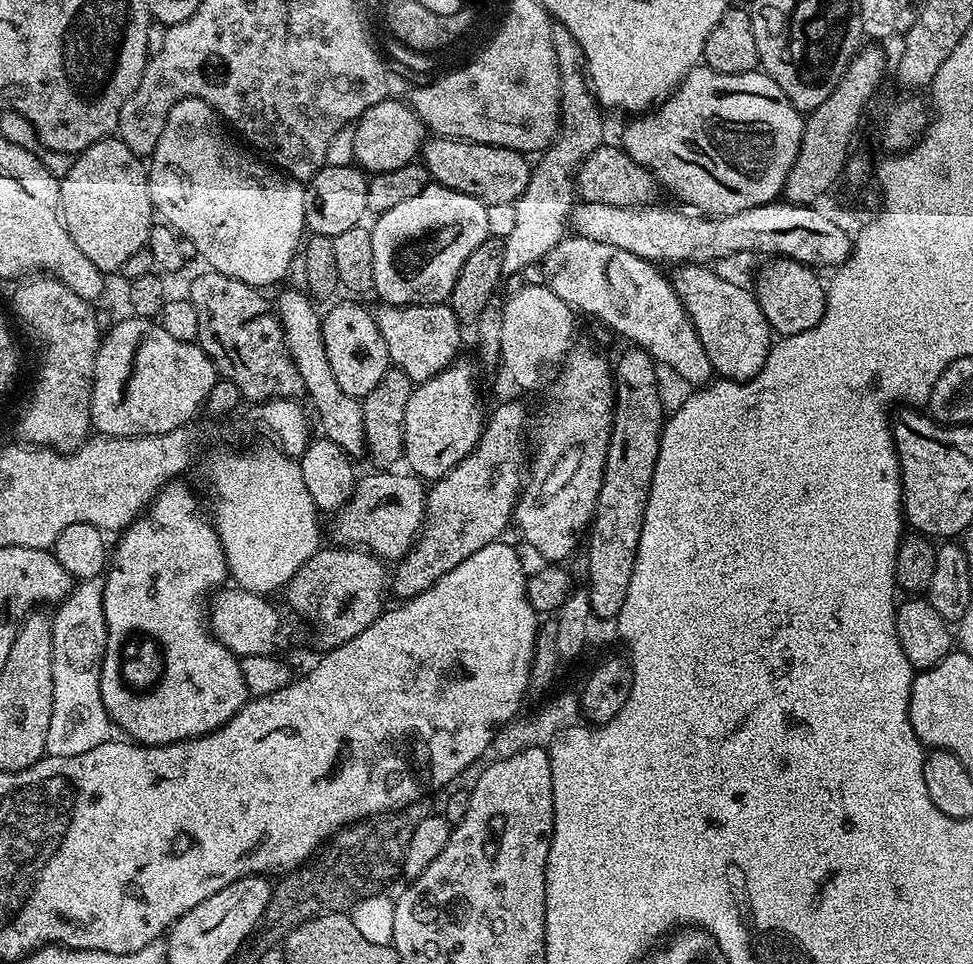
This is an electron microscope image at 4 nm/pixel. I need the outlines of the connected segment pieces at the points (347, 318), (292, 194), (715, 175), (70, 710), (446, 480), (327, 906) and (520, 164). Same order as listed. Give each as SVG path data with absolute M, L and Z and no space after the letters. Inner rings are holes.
M333 303L327 313L323 313L320 321L322 342L326 346L326 358L330 358L330 370L334 370L334 378L338 378L338 386L346 390L346 394L363 398L382 382L390 367L388 347L376 325L376 317L367 312L360 304Z
M182 98L174 102L170 114L166 114L156 148L146 164L152 206L163 223L173 228L189 245L192 243L196 247L197 254L205 260L209 269L236 278L250 287L267 290L291 270L292 259L295 256L297 259L301 251L306 236L305 185L269 166L247 147L239 143L236 145L220 124L223 124L221 117L205 100Z
M697 65L691 68L684 79L680 81L678 87L666 100L660 101L651 110L637 115L624 128L624 141L622 147L625 154L638 166L645 168L652 175L653 180L661 189L673 192L680 200L685 200L688 204L693 204L693 209L705 215L729 216L738 213L739 210L752 209L754 206L772 203L777 199L784 189L785 180L797 159L797 152L801 143L801 136L804 130L804 118L800 110L793 106L785 92L773 79L764 74L763 71L743 72L742 74L726 75L714 71L705 65Z
M105 575L83 580L57 605L52 616L53 700L45 744L45 753L52 757L76 757L105 744L114 734L101 698L100 668L106 642L104 594Z
M508 400L489 411L476 449L427 489L424 527L412 549L395 565L396 572L394 568L391 573L391 595L401 596L399 599L404 602L411 600L433 588L438 578L450 574L458 562L466 562L470 554L503 537L500 535L513 523L516 501L526 480L524 440L526 444L529 420L530 416L516 400Z
M413 802L407 808L401 808L391 814L357 822L343 829L303 870L285 875L279 881L281 884L277 883L273 887L272 897L264 911L262 924L265 929L268 927L270 938L268 940L272 942L283 941L289 932L293 932L295 928L302 926L304 920L318 918L322 914L348 912L357 904L367 902L371 896L383 893L387 889L384 887L396 875L398 877L401 875L406 858L406 846L410 846L410 834L414 834L416 823L429 815L430 808L427 808L426 805L427 803L424 802Z
M446 136L428 138L422 144L423 166L435 183L458 190L458 194L470 194L487 205L515 204L526 190L532 168L524 156L523 151L502 144L472 144L468 140L449 140Z

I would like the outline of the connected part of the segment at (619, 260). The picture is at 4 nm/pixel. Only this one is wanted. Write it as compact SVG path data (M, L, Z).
M571 235L564 237L550 250L542 261L546 274L545 281L551 290L567 302L572 309L581 310L604 322L610 329L630 339L637 347L648 350L652 359L659 365L666 364L670 369L680 374L692 388L705 387L714 376L712 363L701 339L697 336L696 327L688 318L684 304L673 290L669 277L652 261L638 258L629 251L616 246L606 246L605 243L594 242L593 239Z

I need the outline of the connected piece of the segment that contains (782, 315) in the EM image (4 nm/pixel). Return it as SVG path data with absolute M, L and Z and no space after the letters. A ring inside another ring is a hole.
M772 258L769 264L756 276L756 288L754 295L762 314L766 318L769 328L777 337L802 334L818 322L822 322L822 316L826 310L826 298L828 297L825 285L815 271L806 264L799 264L797 260Z

